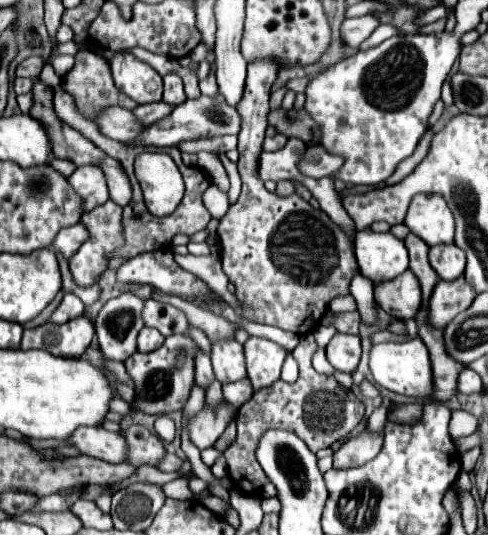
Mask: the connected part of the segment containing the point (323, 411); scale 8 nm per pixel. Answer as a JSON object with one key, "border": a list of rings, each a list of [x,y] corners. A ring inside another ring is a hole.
{"border":[[[306,333],[300,339],[298,347],[292,351],[292,355],[300,367],[298,381],[286,383],[280,379],[280,381],[272,383],[270,387],[258,389],[238,409],[238,417],[236,417],[238,437],[224,451],[224,457],[228,461],[228,475],[230,475],[232,483],[236,487],[240,487],[244,493],[258,493],[262,489],[262,485],[268,483],[268,477],[260,469],[260,463],[256,461],[256,455],[254,455],[256,443],[266,429],[278,427],[278,429],[292,431],[308,445],[308,449],[312,453],[316,453],[318,449],[330,447],[334,441],[346,439],[364,415],[364,405],[352,391],[342,387],[336,379],[332,379],[328,375],[320,375],[318,371],[314,371],[314,367],[310,363],[314,351],[316,351],[314,335]]]}

